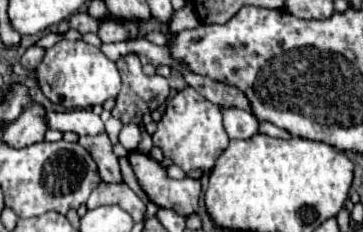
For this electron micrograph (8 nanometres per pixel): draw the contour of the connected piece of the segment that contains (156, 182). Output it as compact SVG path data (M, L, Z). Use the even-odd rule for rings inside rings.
M136 150L128 154L128 160L134 168L134 174L142 190L156 206L176 210L182 216L190 216L198 212L200 180L194 180L194 178L174 180L166 174L166 168L160 162Z

